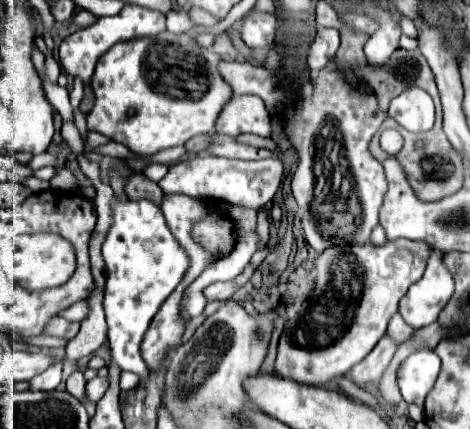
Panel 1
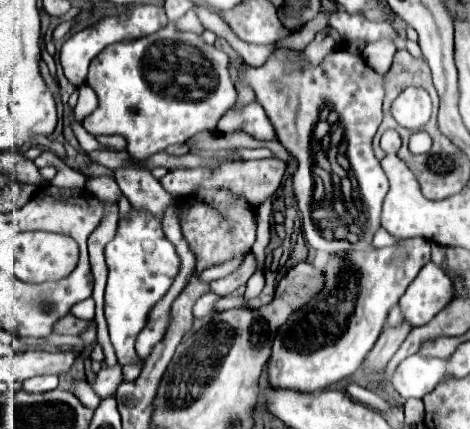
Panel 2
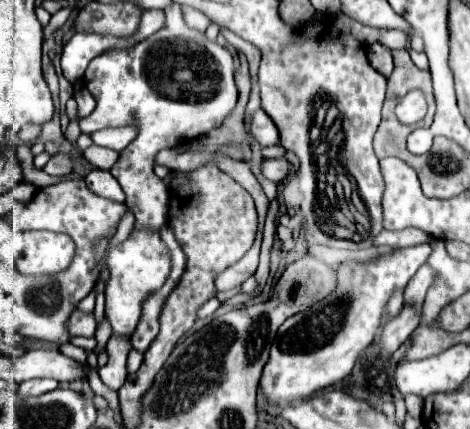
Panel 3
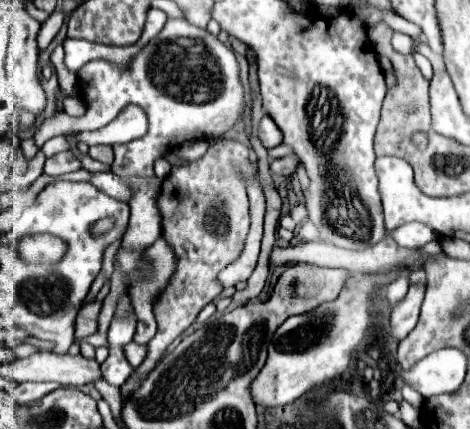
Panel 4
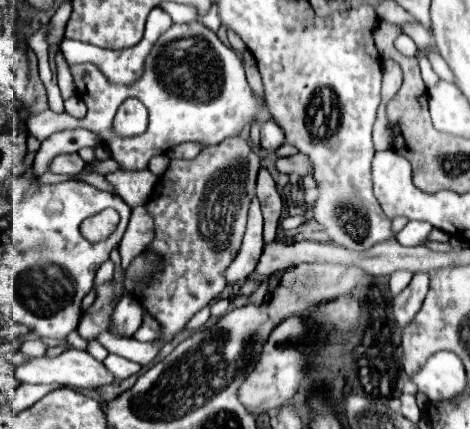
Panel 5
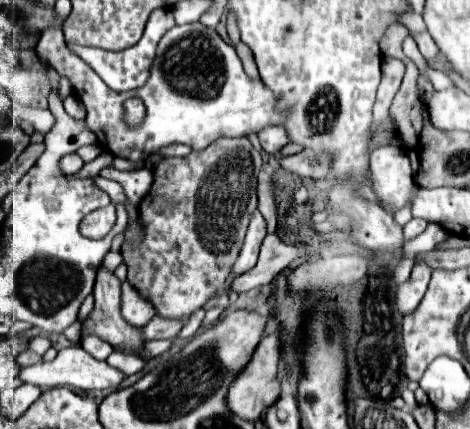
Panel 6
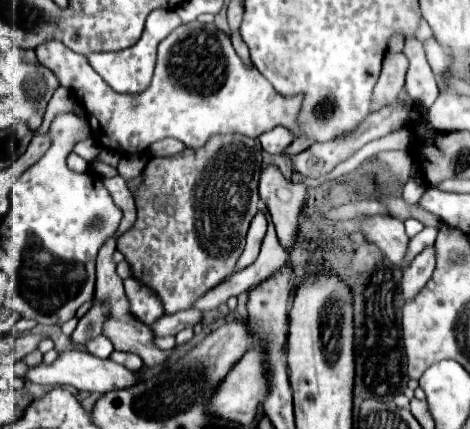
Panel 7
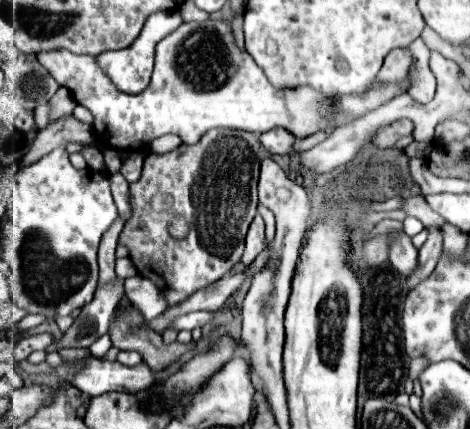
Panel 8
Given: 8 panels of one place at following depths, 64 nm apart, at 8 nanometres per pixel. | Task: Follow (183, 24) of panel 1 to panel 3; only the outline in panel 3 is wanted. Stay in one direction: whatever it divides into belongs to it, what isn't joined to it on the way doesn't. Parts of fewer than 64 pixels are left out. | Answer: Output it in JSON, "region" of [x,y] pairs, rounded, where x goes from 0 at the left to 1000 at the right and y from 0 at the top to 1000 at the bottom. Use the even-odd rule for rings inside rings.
{"region":[[[391,14],[387,23],[391,23],[391,42],[396,42],[396,51],[400,51],[409,65],[417,65],[417,70],[426,70],[426,75],[434,75],[434,70],[443,65],[447,42],[443,42],[438,33],[430,33],[426,23],[404,19],[404,14]]]}

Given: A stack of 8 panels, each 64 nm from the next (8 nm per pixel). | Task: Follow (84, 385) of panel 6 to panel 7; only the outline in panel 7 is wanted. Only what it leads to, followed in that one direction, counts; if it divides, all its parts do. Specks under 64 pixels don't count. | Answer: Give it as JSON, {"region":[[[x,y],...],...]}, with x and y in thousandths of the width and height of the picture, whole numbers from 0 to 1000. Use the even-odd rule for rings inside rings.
{"region":[[[149,816],[149,821],[136,821],[123,830],[123,839],[115,848],[85,848],[85,853],[72,853],[64,858],[64,867],[55,872],[55,881],[64,890],[81,890],[81,895],[145,895],[145,900],[157,900],[162,909],[179,909],[179,914],[234,914],[234,909],[260,909],[260,904],[281,904],[298,890],[298,872],[294,867],[281,867],[272,858],[264,858],[260,848],[247,848],[238,844],[234,834],[217,839],[217,834],[204,834],[187,821],[170,821],[170,816]]]}

